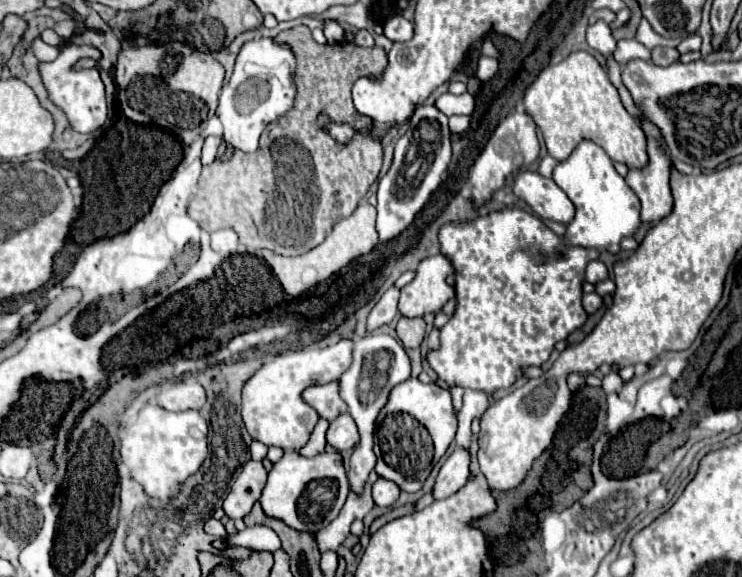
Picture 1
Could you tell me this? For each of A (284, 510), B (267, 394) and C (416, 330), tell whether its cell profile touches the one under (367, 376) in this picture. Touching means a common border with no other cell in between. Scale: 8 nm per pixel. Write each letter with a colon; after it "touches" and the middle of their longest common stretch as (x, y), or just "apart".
A: touches (348, 482)
B: touches (351, 359)
C: touches (400, 341)

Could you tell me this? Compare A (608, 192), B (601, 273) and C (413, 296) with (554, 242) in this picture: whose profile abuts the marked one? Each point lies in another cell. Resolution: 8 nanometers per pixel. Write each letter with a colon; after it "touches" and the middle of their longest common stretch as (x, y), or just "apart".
A: touches (579, 245)
B: touches (586, 266)
C: touches (449, 260)

